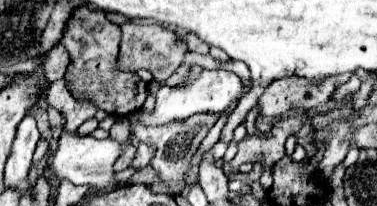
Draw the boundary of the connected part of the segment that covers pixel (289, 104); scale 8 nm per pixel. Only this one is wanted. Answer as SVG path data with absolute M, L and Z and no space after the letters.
M338 74L328 76L322 80L312 78L300 78L300 76L286 76L260 96L256 108L260 116L280 116L288 110L310 110L310 108L322 108L328 104L332 92L336 86L348 82L350 74Z

